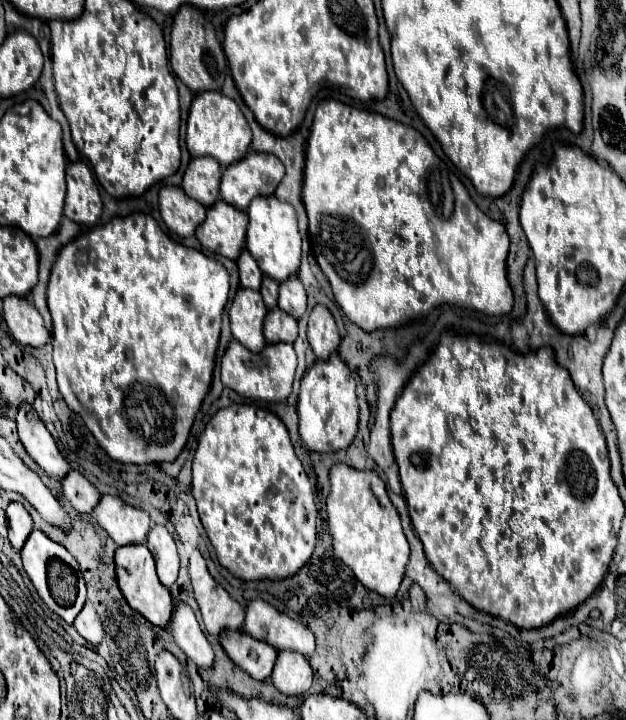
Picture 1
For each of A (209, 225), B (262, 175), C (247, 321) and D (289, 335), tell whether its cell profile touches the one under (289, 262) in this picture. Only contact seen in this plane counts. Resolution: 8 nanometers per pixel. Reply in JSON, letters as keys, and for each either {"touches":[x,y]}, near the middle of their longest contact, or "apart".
{"A":{"touches":[246,229]},"B":{"touches":[256,197]},"C":"apart","D":"apart"}

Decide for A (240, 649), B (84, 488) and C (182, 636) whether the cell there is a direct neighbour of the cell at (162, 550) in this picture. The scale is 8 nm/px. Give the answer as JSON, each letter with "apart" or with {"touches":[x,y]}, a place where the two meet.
{"A":"apart","B":"apart","C":"apart"}

